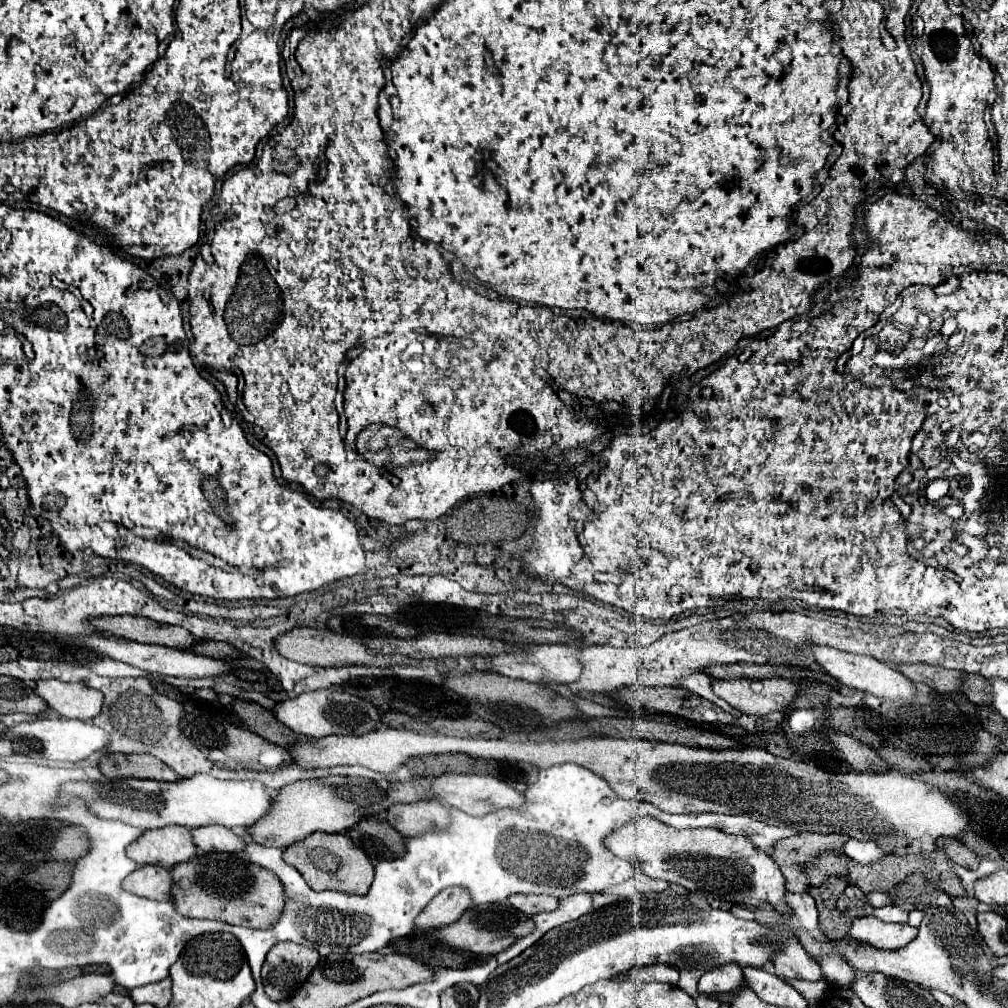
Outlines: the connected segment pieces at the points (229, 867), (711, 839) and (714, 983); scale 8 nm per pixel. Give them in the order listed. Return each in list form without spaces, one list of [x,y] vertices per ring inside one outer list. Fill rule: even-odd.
[[[215,851],[197,855],[191,861],[173,867],[171,873],[173,905],[177,913],[185,917],[217,919],[231,925],[267,929],[279,919],[285,905],[285,893],[279,879],[271,871],[253,865],[243,857],[233,857],[233,853]]]
[[[635,815],[623,827],[611,831],[603,843],[613,855],[633,863],[649,877],[683,885],[709,901],[719,899],[735,905],[757,905],[761,901],[769,901],[779,913],[793,913],[785,903],[785,877],[777,863],[769,855],[761,853],[747,837],[727,835],[709,827],[675,829],[653,817]]]
[[[727,963],[707,971],[699,979],[699,991],[707,995],[715,993],[729,993],[743,985],[743,967],[737,963]]]

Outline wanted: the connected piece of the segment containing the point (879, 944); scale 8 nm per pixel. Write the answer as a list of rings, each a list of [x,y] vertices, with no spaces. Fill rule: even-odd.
[[[859,917],[859,919],[853,919],[849,935],[851,939],[863,941],[877,949],[893,951],[909,945],[917,937],[917,929],[909,927],[907,923],[895,925],[895,923],[883,923],[875,917]]]

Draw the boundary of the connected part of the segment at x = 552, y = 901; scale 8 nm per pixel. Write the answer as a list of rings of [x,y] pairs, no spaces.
[[[511,895],[507,901],[513,907],[517,907],[517,911],[523,911],[525,915],[553,911],[557,907],[557,897],[551,895]]]

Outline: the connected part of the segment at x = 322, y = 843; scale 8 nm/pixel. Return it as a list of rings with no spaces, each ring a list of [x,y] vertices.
[[[317,831],[315,835],[309,835],[309,839],[301,839],[301,843],[289,845],[289,849],[283,851],[283,861],[295,867],[303,875],[307,885],[315,891],[335,889],[335,891],[365,895],[375,875],[375,869],[367,859],[367,855],[345,833],[325,835]]]

